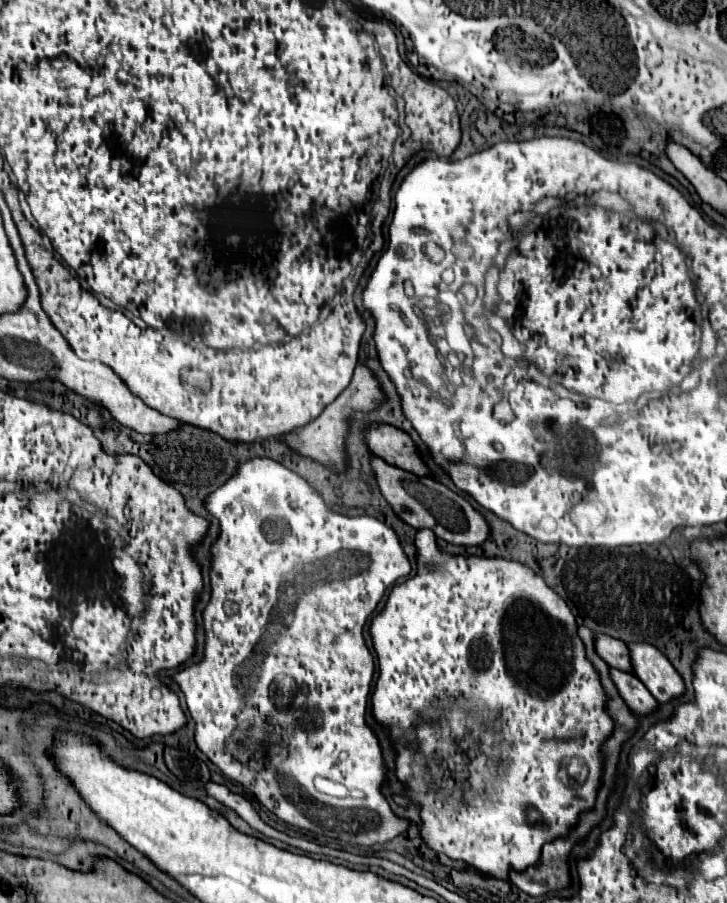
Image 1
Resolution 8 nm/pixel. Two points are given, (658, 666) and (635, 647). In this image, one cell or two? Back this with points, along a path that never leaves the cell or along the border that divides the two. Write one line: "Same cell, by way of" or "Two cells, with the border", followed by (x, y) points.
Same cell, by way of (648, 651)

